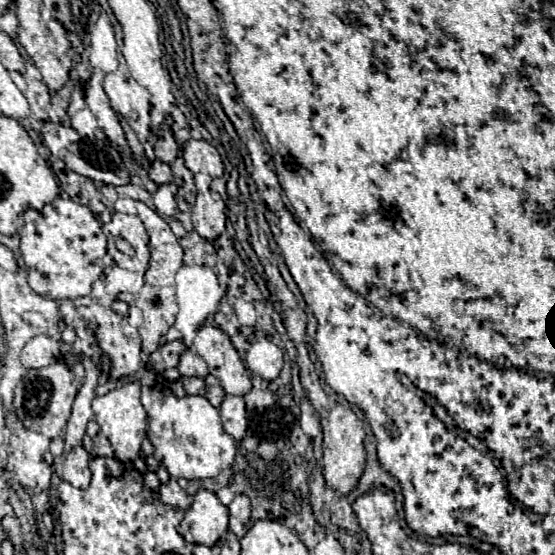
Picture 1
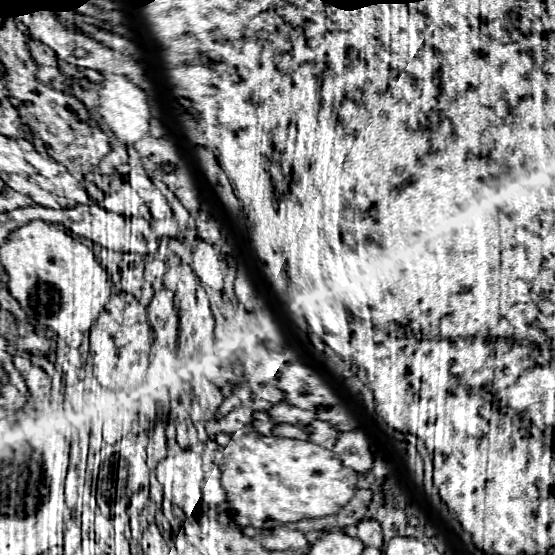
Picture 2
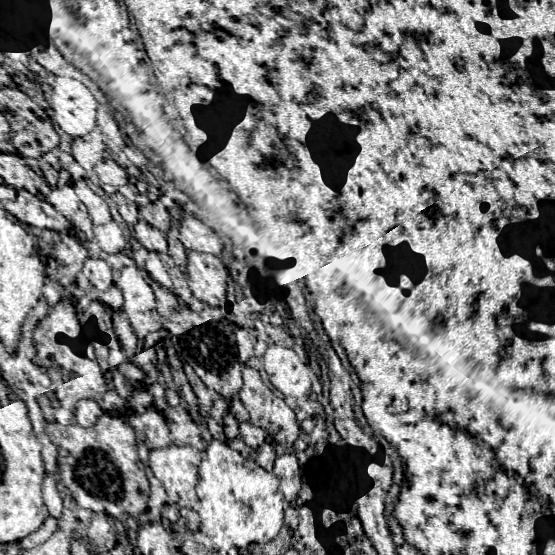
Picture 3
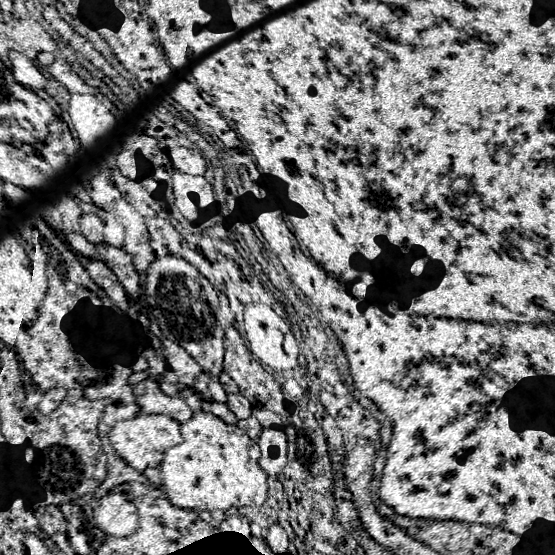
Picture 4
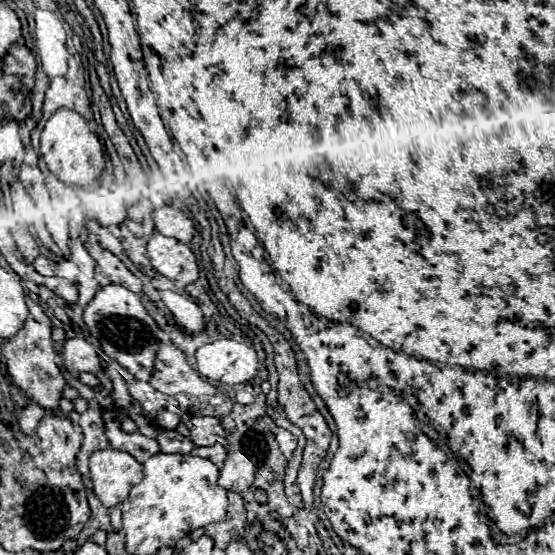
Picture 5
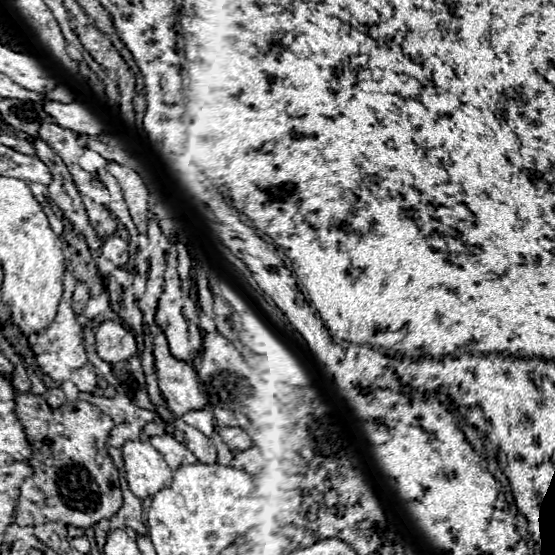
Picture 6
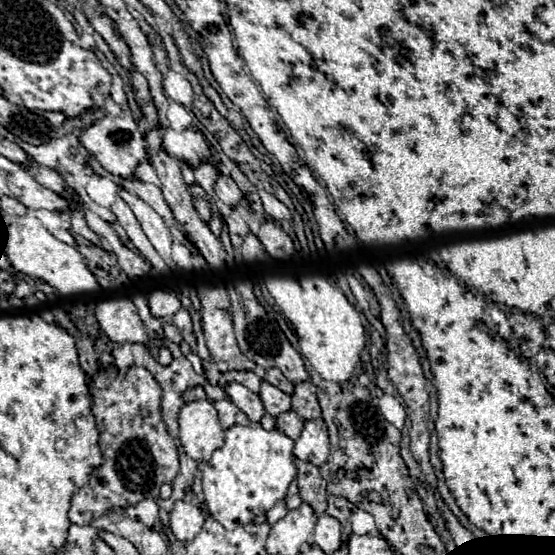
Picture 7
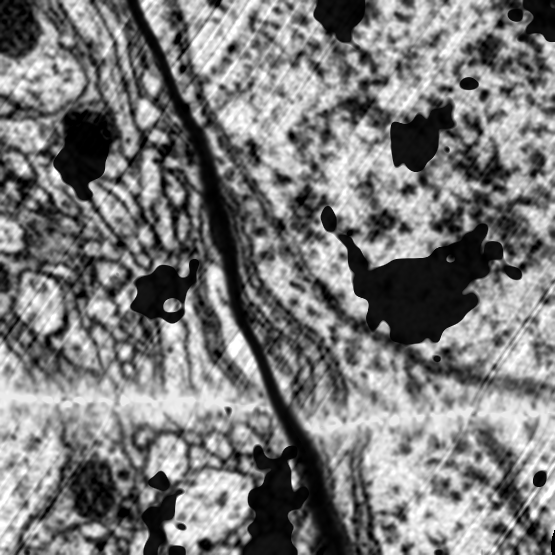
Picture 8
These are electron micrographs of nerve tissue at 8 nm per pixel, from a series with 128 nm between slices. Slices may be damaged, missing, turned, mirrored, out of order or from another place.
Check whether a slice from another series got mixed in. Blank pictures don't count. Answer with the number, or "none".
none

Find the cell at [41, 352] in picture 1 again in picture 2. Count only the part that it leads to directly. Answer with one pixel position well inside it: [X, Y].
[116, 424]

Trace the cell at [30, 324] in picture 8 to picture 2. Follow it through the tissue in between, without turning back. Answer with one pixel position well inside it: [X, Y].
[56, 277]

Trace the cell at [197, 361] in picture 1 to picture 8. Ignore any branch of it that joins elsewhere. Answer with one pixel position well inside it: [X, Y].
[245, 441]

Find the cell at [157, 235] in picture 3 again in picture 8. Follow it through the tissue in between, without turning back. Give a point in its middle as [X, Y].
[175, 192]

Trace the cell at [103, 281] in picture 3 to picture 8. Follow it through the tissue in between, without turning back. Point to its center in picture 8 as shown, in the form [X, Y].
[110, 274]

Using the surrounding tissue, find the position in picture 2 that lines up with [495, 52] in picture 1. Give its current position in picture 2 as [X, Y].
[486, 47]

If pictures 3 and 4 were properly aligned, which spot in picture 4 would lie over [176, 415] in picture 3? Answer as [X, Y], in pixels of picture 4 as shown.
[152, 392]

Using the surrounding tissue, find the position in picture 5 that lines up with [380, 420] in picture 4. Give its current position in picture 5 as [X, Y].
[327, 431]

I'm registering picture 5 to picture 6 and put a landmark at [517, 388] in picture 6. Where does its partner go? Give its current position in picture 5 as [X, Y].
[477, 398]

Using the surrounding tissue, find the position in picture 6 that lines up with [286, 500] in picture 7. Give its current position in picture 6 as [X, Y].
[234, 545]

